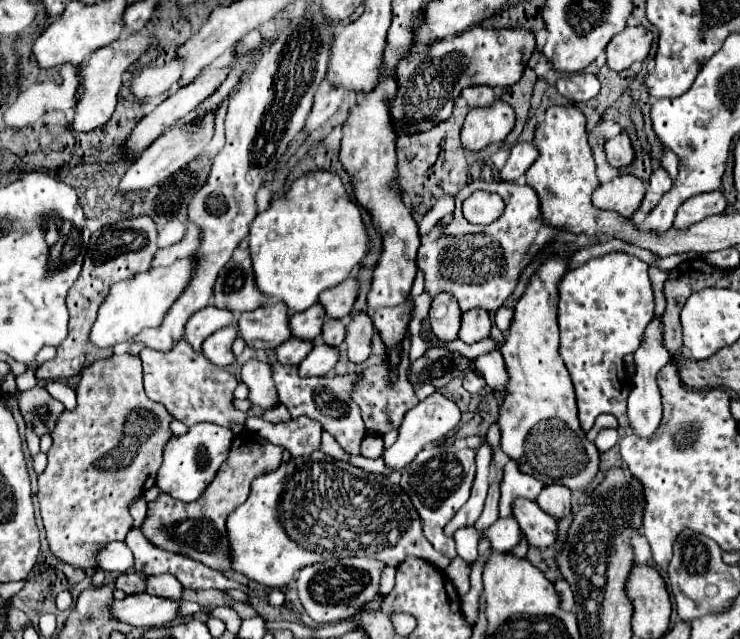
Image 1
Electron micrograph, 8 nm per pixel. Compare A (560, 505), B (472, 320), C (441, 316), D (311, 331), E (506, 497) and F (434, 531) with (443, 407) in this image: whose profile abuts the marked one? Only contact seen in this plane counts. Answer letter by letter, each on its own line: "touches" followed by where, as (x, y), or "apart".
A: apart
B: apart
C: apart
D: apart
E: apart
F: touches (415, 457)

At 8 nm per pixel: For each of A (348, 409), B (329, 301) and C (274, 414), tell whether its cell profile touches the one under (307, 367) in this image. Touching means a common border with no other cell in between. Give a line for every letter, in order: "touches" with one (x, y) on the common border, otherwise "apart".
A: touches (309, 376)
B: apart
C: apart

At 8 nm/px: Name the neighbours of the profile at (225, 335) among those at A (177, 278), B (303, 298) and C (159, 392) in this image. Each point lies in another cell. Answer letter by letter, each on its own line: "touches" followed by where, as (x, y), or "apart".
A: apart
B: apart
C: touches (211, 361)

